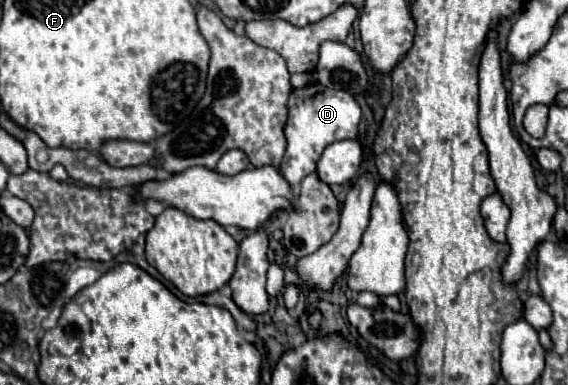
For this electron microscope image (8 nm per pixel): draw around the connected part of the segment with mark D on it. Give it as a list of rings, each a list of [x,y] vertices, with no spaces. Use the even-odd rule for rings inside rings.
[[[315,84],[293,90],[289,96],[289,120],[285,126],[287,152],[279,166],[279,170],[283,172],[287,182],[291,186],[295,186],[307,174],[315,172],[317,160],[329,144],[333,144],[337,140],[357,138],[359,120],[361,120],[361,108],[359,108],[357,100],[345,90],[319,88]]]

